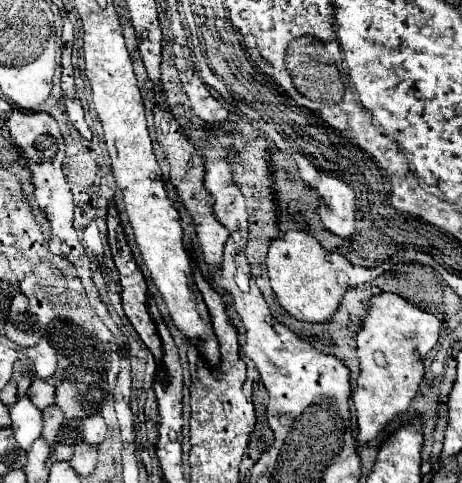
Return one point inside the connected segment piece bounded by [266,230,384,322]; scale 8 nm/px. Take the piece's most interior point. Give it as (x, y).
(304, 277)

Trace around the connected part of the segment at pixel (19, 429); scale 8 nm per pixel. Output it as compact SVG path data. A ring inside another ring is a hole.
M20 398L10 406L12 432L22 450L30 450L32 442L42 434L42 412L28 400Z

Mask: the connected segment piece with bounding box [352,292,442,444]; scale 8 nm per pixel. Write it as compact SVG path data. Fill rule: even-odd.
M382 292L370 300L368 314L364 318L362 330L358 332L358 358L360 358L360 376L358 388L352 396L356 406L358 422L358 442L370 444L384 430L388 422L396 416L408 412L412 398L418 392L418 386L424 376L422 358L434 348L438 340L438 330L442 322L404 298L396 294ZM382 352L386 366L374 362L374 354Z

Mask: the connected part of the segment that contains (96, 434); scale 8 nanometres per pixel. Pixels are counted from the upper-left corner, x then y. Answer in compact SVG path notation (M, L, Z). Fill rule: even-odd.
M100 414L84 418L84 440L90 446L98 446L100 442L104 442L106 432L108 432L106 430L106 422L104 422L104 418Z

